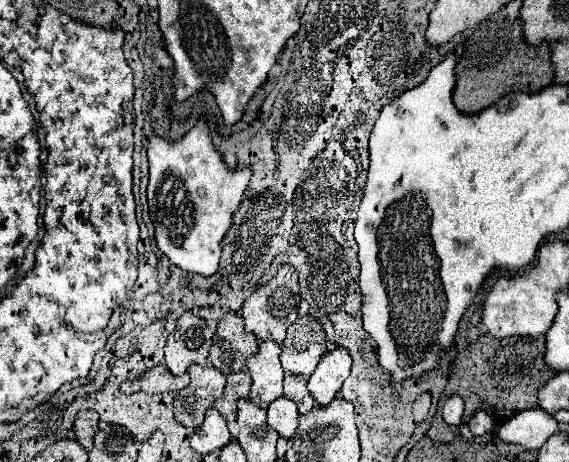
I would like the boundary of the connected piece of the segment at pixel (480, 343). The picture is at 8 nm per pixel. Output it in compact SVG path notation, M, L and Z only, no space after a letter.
M482 335L454 359L442 401L458 393L464 399L464 423L468 423L478 409L484 409L494 421L502 417L504 423L504 419L510 419L522 409L538 409L538 391L552 375L552 369L544 363L544 337L496 339L492 335Z

